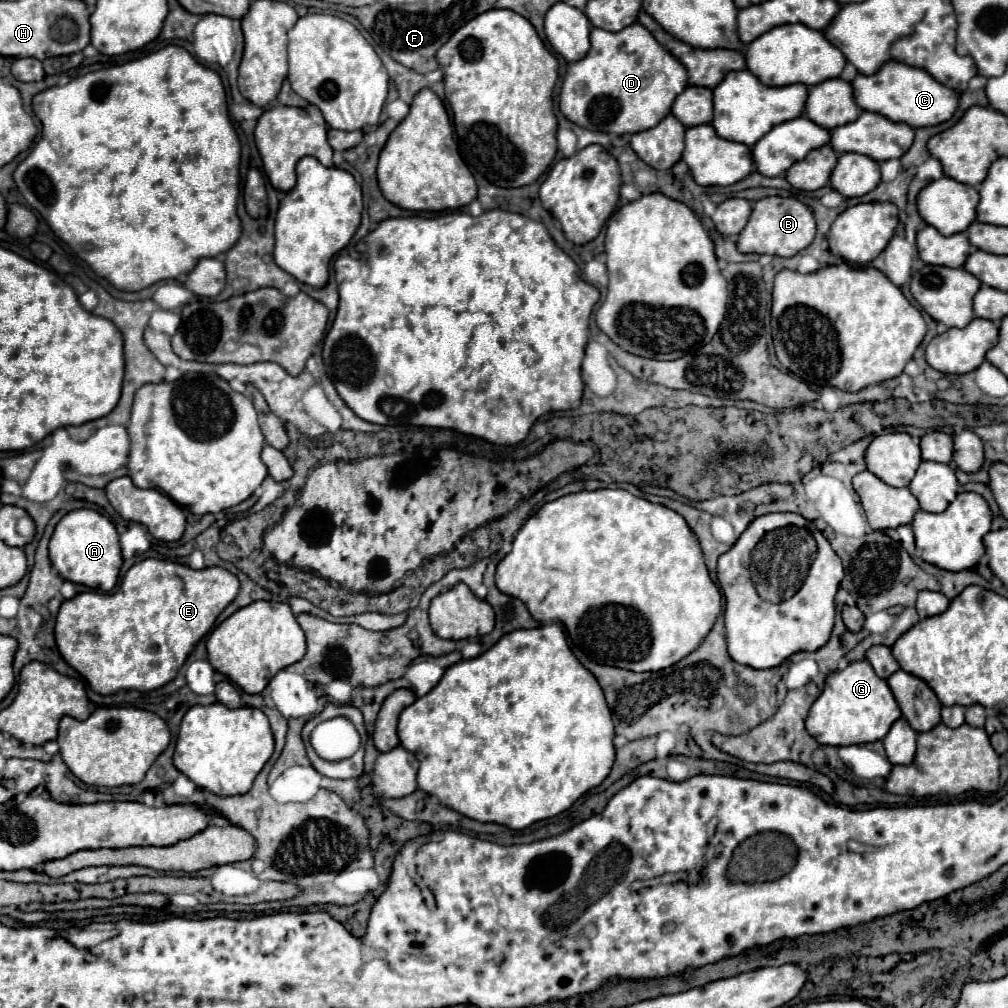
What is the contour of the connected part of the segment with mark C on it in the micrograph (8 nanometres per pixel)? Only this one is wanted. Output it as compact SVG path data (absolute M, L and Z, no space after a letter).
M888 60L876 74L858 74L852 80L852 90L856 92L856 104L862 110L880 112L882 116L888 116L888 120L904 122L912 128L936 126L940 122L946 122L952 118L958 106L958 94L954 90L932 80L928 72L908 66L900 60Z

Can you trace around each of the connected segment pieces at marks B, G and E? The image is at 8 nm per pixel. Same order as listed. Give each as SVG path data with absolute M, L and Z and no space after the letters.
M768 196L756 202L752 208L746 228L738 234L738 250L742 254L774 254L774 256L794 256L806 248L816 234L816 222L812 210L798 202L796 198Z
M868 660L850 662L846 670L832 672L826 678L824 692L816 698L806 718L806 728L818 744L828 746L850 746L882 740L890 726L902 716L892 690L882 680Z
M148 558L134 564L118 590L110 594L82 592L60 606L56 618L56 644L62 658L84 676L88 686L98 694L114 694L118 690L140 690L150 692L162 688L174 680L176 672L188 658L196 642L206 636L218 614L236 598L238 578L224 568L192 570L188 566Z

